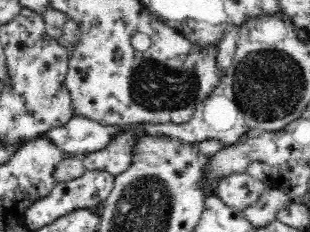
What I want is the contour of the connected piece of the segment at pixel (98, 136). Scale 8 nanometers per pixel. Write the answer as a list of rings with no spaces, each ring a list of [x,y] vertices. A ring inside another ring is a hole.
[[[72,116],[64,125],[40,132],[36,137],[47,139],[60,151],[85,153],[87,150],[105,148],[107,141],[125,126],[104,127],[84,116]]]

